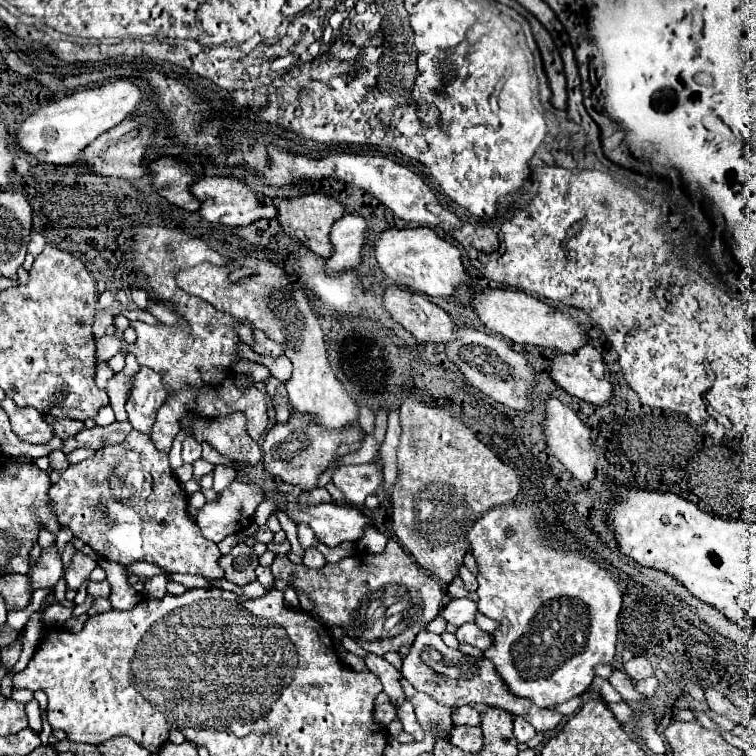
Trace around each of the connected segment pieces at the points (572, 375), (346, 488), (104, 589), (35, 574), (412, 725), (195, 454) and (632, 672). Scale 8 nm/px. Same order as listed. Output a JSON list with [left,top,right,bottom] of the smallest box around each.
[[551,344,613,406],[333,464,383,506],[87,580,109,598],[29,546,63,588],[397,700,423,740],[183,436,201,462],[623,658,653,680]]

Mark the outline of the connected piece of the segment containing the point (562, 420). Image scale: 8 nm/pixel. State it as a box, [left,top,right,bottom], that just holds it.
[545,398,597,484]

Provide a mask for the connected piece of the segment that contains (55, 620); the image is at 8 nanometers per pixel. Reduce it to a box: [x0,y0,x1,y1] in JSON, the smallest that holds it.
[43,604,71,626]

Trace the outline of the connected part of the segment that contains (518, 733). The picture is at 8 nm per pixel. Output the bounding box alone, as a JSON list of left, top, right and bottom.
[513,718,533,742]

